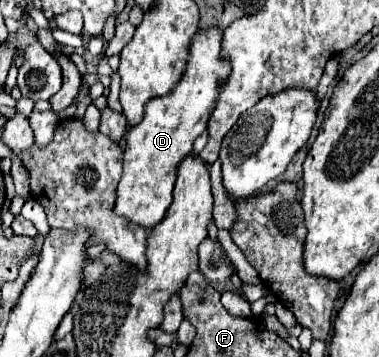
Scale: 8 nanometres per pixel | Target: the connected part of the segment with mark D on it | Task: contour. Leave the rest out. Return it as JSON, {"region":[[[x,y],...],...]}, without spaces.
{"region":[[[214,28],[198,30],[182,82],[170,94],[150,100],[146,104],[144,120],[138,126],[128,128],[124,146],[124,174],[118,184],[114,204],[116,216],[122,216],[142,228],[154,228],[166,216],[172,204],[176,168],[180,160],[192,152],[194,140],[206,128],[206,122],[214,110],[218,82],[230,74],[230,64],[220,60],[220,40],[222,34]]]}

